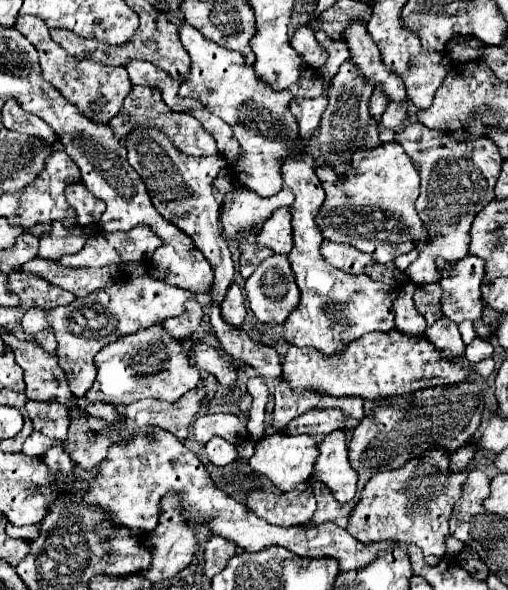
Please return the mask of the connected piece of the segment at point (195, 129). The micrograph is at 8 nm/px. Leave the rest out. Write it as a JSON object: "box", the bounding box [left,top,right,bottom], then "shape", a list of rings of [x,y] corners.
{"box":[108,86,218,156],"shape":[[[134,86],[132,94],[128,94],[128,98],[124,100],[122,114],[112,118],[112,122],[108,122],[108,126],[112,126],[112,132],[116,132],[118,140],[124,140],[136,126],[152,126],[152,128],[160,130],[162,134],[166,134],[170,138],[170,142],[186,156],[210,156],[210,154],[218,152],[213,136],[202,128],[201,123],[195,117],[176,114],[176,112],[168,110],[166,102],[162,100],[160,90],[150,88],[150,86]]]}

